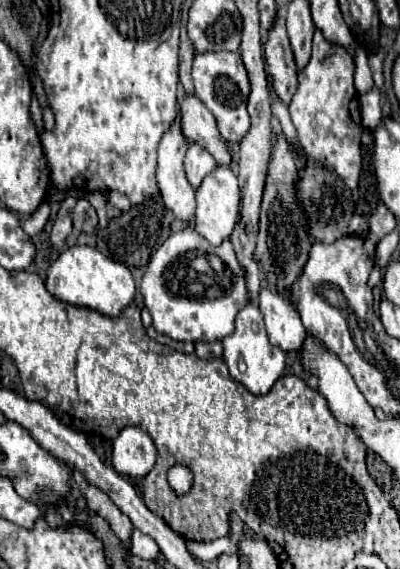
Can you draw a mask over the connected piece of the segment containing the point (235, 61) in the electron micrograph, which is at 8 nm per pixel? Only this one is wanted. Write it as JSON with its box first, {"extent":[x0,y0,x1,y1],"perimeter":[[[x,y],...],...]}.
{"extent":[192,51,250,143],"perimeter":[[[230,51],[196,53],[194,65],[192,65],[192,79],[196,87],[196,97],[214,115],[224,141],[240,143],[240,139],[248,133],[248,127],[250,127],[250,117],[246,111],[250,83],[248,83],[248,75],[240,59],[240,53],[230,53]]]}

